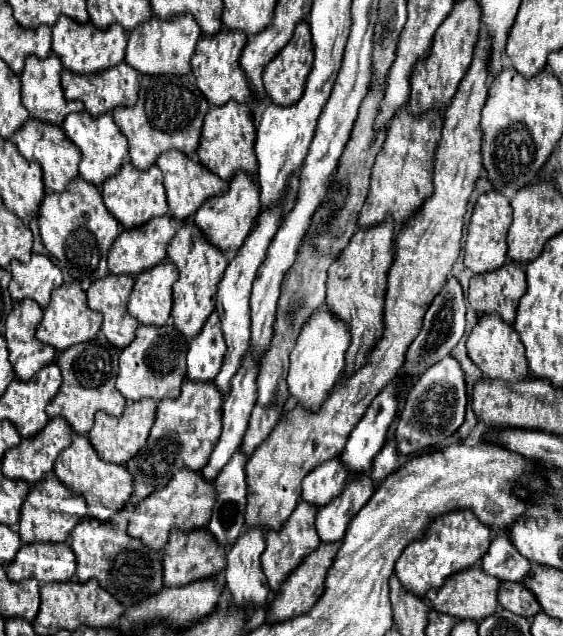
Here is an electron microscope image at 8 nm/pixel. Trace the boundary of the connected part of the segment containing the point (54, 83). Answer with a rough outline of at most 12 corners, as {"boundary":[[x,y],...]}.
{"boundary":[[56,55],[26,59],[22,103],[32,119],[60,127],[82,101],[62,93]]}

